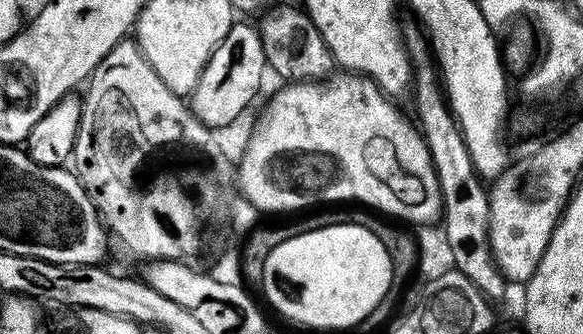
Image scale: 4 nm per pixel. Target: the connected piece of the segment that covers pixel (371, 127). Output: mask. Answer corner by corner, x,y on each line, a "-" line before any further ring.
338,73
318,81
287,82
270,99
270,108
258,119
250,140
246,143
246,152
242,160
236,163
236,187
242,195
258,211
282,211
278,213
297,213
307,209
317,208
317,203
325,205
344,205
348,197
357,196
377,203
387,209
387,216
395,220
407,219
410,223
430,223
442,214
442,189
438,184
438,174
434,171
434,163
430,160
430,151
426,148
425,138
413,122
402,116
402,111
377,87
375,80
359,73

